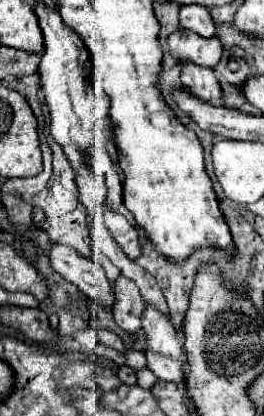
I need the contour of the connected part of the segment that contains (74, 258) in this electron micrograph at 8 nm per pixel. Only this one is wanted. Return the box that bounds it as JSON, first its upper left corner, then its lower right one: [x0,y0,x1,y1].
[49,244,115,308]

